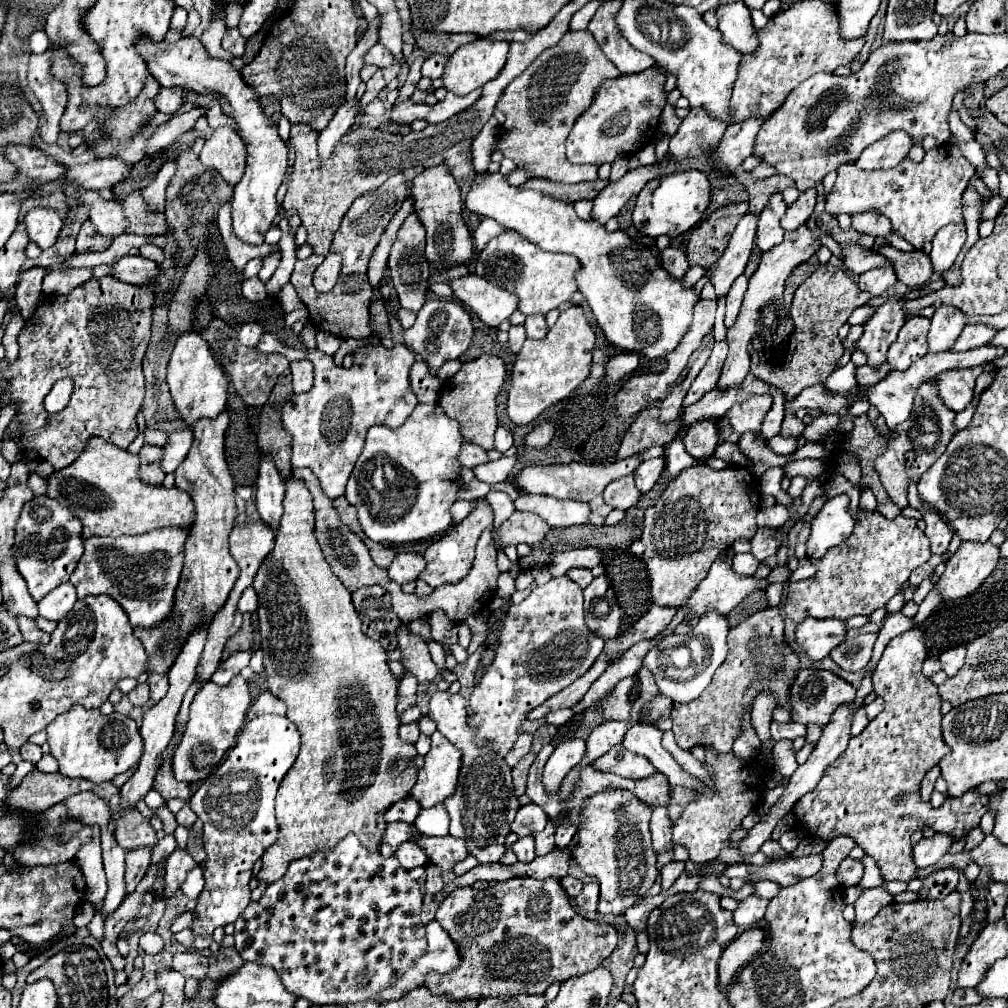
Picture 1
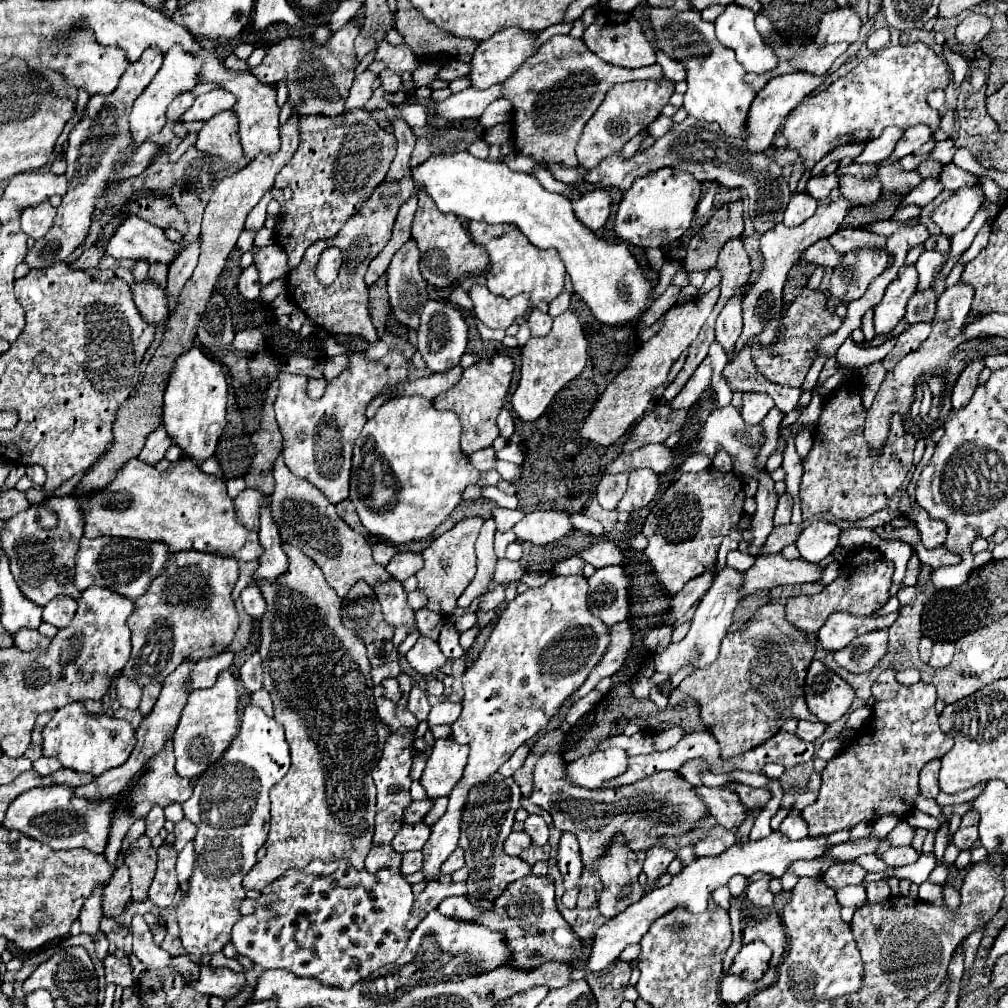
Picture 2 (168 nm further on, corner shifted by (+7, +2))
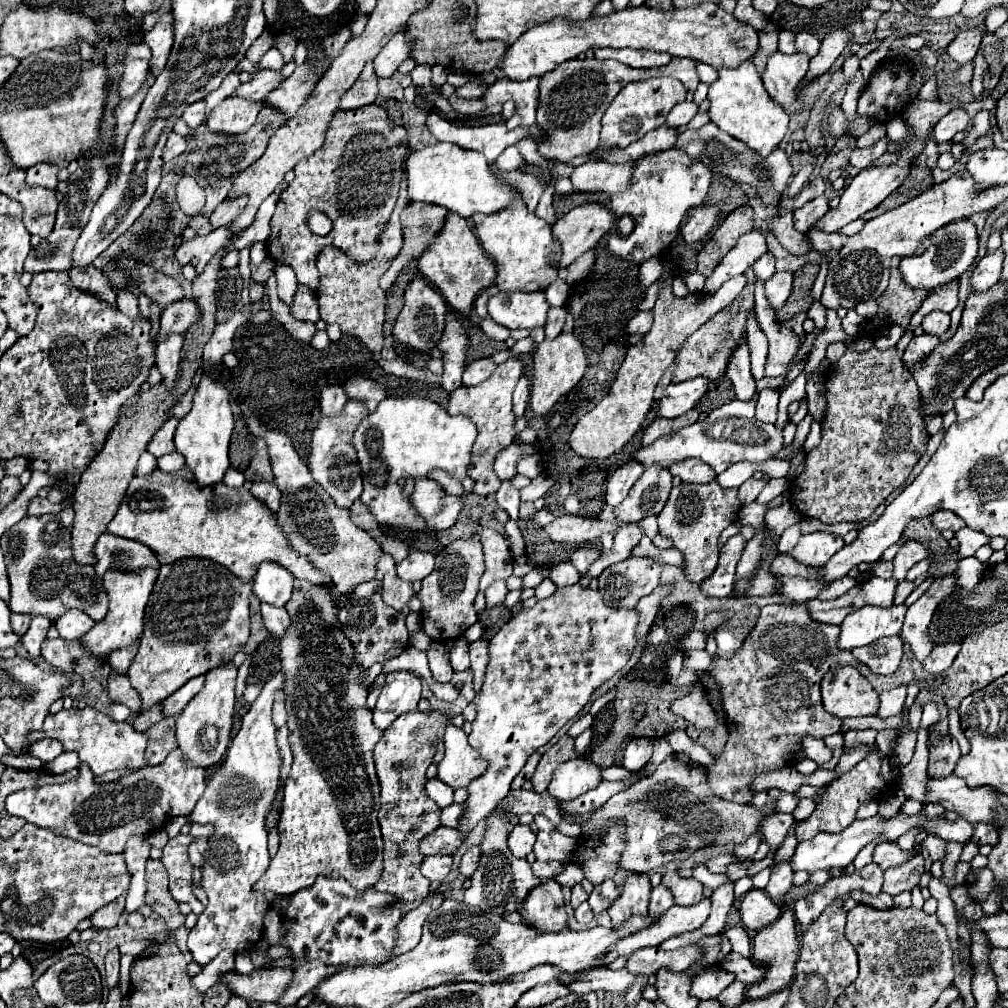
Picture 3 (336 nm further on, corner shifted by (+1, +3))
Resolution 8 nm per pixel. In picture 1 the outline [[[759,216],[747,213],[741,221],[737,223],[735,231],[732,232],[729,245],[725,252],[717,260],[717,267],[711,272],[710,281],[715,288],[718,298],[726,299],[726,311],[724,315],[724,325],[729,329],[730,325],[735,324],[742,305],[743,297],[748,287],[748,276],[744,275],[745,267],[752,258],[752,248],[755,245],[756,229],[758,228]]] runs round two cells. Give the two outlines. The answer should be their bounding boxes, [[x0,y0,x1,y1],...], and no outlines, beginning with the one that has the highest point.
[[710,214,758,299],[724,275,748,329]]

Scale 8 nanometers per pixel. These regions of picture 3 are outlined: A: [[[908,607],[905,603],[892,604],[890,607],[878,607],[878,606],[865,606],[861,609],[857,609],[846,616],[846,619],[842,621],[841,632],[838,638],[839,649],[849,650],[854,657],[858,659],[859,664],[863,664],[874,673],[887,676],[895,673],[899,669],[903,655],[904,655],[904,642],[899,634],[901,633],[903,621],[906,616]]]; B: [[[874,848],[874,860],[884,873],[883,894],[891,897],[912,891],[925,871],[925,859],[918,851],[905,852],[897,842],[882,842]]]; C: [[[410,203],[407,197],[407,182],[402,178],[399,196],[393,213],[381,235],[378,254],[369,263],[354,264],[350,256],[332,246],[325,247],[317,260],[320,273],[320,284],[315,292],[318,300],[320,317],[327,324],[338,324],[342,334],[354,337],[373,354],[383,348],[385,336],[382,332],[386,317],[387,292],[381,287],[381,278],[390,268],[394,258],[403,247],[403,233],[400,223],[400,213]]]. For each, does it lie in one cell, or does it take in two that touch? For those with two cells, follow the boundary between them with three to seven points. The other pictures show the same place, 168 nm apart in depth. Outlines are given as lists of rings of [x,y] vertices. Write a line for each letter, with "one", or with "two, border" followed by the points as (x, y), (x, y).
A: two, border (898, 635), (882, 636), (870, 644), (855, 647), (851, 652)
B: two, border (914, 851), (909, 858), (895, 866), (889, 867), (885, 872)
C: one

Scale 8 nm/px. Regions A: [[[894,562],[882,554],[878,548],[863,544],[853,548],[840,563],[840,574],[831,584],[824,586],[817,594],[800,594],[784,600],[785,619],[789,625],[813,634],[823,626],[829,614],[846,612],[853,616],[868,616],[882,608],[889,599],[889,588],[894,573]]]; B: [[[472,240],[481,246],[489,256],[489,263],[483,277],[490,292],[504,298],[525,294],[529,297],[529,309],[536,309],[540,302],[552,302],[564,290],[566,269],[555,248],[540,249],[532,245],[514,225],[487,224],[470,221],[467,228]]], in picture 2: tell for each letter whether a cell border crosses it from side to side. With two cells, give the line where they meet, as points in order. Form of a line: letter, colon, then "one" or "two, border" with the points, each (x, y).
A: one
B: one

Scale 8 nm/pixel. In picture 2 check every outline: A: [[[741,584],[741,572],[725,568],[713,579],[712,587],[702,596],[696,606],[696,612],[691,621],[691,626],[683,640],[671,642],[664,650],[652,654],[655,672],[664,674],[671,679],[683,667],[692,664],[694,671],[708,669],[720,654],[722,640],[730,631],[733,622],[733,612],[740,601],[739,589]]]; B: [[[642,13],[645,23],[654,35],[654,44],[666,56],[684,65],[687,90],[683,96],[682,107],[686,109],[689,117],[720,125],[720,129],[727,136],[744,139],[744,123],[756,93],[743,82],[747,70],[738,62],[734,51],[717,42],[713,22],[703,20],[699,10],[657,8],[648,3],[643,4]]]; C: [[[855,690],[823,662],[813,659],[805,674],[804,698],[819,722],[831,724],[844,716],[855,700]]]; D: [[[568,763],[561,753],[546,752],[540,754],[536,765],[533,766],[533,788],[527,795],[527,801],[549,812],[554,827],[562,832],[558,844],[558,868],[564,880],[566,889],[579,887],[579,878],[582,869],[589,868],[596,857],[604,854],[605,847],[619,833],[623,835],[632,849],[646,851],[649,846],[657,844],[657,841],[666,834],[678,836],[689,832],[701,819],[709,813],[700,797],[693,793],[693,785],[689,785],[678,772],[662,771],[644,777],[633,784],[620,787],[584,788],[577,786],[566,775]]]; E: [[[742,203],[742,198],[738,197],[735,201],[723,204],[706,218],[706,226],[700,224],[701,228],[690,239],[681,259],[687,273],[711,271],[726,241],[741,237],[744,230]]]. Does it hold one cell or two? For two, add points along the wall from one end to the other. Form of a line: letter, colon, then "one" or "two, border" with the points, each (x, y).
A: one
B: one
C: one
D: two, border (562, 832), (567, 830), (575, 836), (584, 866)
E: one

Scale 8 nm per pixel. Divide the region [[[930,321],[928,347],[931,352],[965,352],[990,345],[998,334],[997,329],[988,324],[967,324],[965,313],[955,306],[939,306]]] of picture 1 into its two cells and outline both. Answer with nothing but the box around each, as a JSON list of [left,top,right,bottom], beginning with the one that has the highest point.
[[928,305,968,352],[953,323,998,352]]

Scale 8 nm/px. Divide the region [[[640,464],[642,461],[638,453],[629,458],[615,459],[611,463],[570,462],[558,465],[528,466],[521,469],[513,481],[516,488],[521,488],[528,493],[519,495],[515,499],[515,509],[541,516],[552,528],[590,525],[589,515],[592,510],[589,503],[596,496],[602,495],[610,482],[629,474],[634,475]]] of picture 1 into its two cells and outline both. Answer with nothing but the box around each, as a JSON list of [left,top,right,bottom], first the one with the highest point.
[[513,453,642,503],[514,493,590,528]]

